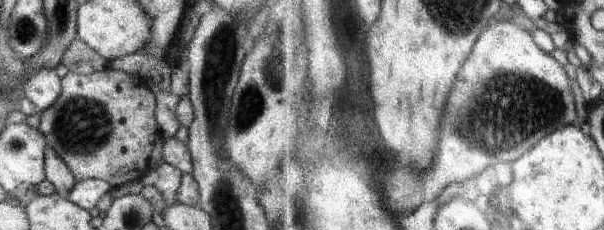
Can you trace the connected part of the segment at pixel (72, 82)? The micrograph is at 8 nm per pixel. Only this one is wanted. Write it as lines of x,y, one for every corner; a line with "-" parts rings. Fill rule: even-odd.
110,66
87,75
68,71
61,78
61,93
57,101
40,113
38,130
45,136
47,146
66,163
76,181
102,179
116,188
140,180
150,169
150,153
160,135
155,119
156,103
155,94
142,77

